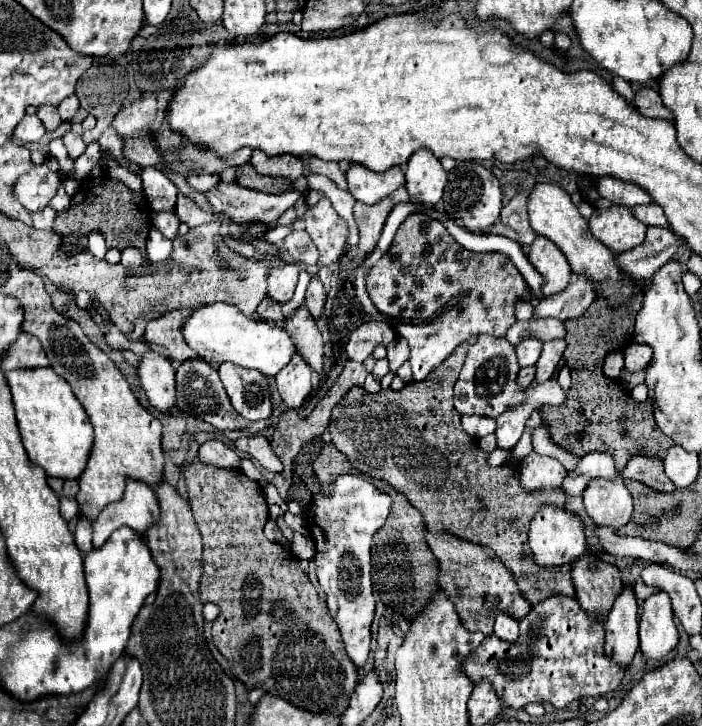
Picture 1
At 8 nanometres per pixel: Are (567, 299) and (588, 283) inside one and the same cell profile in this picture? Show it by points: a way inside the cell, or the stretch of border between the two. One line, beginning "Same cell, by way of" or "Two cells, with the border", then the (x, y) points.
Same cell, by way of (577, 286)

